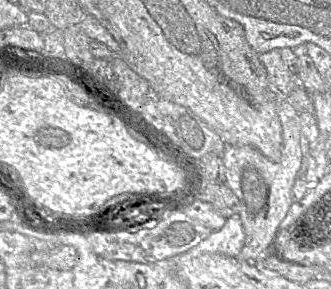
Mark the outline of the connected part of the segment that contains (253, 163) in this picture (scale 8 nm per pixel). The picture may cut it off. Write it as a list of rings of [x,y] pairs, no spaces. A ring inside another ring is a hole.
[[[278,93],[278,115],[282,126],[282,150],[278,161],[265,157],[252,146],[226,145],[221,160],[225,168],[225,185],[239,200],[239,216],[245,233],[245,244],[237,256],[240,260],[257,262],[272,252],[279,225],[292,201],[292,187],[301,168],[303,153],[300,146],[299,113]]]

